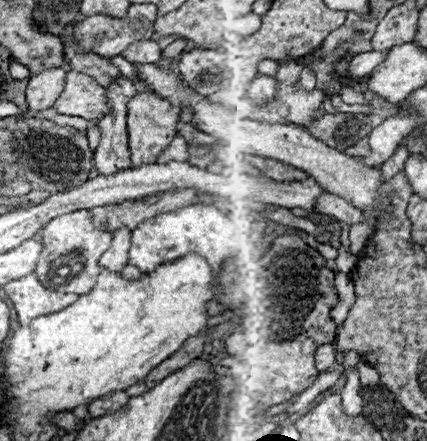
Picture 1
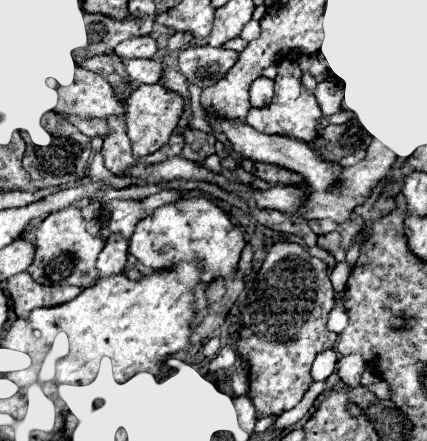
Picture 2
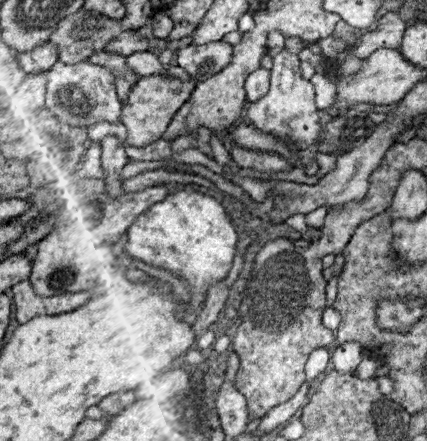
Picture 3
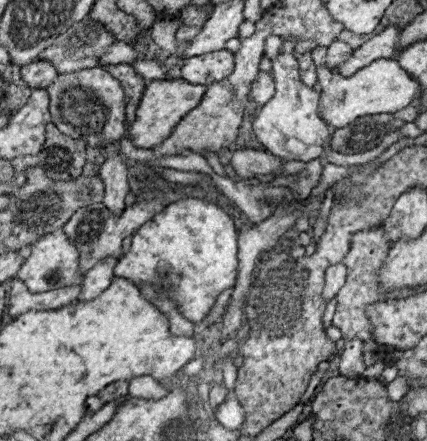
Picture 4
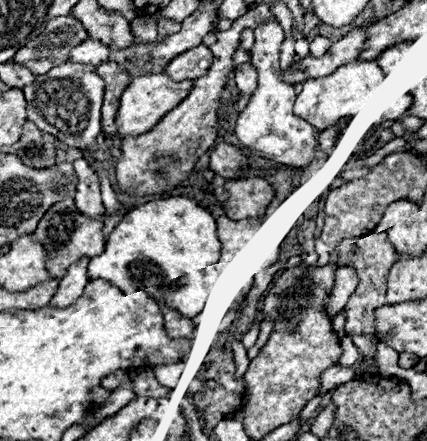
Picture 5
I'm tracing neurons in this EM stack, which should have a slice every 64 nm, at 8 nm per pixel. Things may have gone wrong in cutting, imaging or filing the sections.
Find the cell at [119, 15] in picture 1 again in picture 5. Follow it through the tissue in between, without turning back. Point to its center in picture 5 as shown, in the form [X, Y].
[114, 30]

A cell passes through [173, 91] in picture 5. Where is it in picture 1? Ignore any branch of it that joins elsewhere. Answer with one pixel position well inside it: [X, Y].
[152, 123]

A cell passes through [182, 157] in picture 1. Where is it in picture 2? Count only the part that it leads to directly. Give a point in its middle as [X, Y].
[176, 144]

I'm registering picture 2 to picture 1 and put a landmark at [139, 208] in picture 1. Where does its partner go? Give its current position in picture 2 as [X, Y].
[139, 201]

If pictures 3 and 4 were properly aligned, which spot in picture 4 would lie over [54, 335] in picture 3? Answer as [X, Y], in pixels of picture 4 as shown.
[50, 328]

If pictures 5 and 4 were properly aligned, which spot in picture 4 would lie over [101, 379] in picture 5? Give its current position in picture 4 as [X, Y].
[100, 387]

